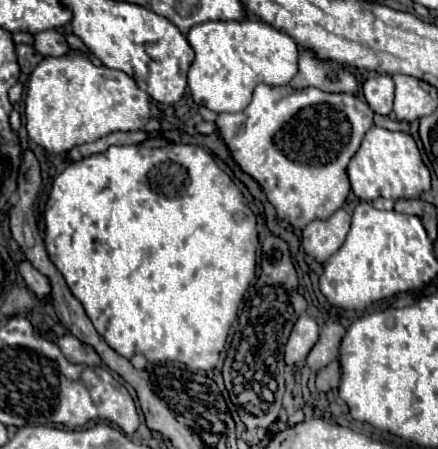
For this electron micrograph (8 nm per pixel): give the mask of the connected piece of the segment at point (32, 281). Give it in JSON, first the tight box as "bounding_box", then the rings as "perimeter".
{"bounding_box":[19,261,51,297],"perimeter":[[[21,261],[21,263],[19,263],[19,273],[21,273],[21,277],[25,279],[27,287],[29,287],[35,295],[39,295],[39,297],[47,297],[47,295],[49,295],[51,287],[49,287],[47,277],[43,277],[37,269],[33,269],[33,265],[31,265],[29,261]]]}

